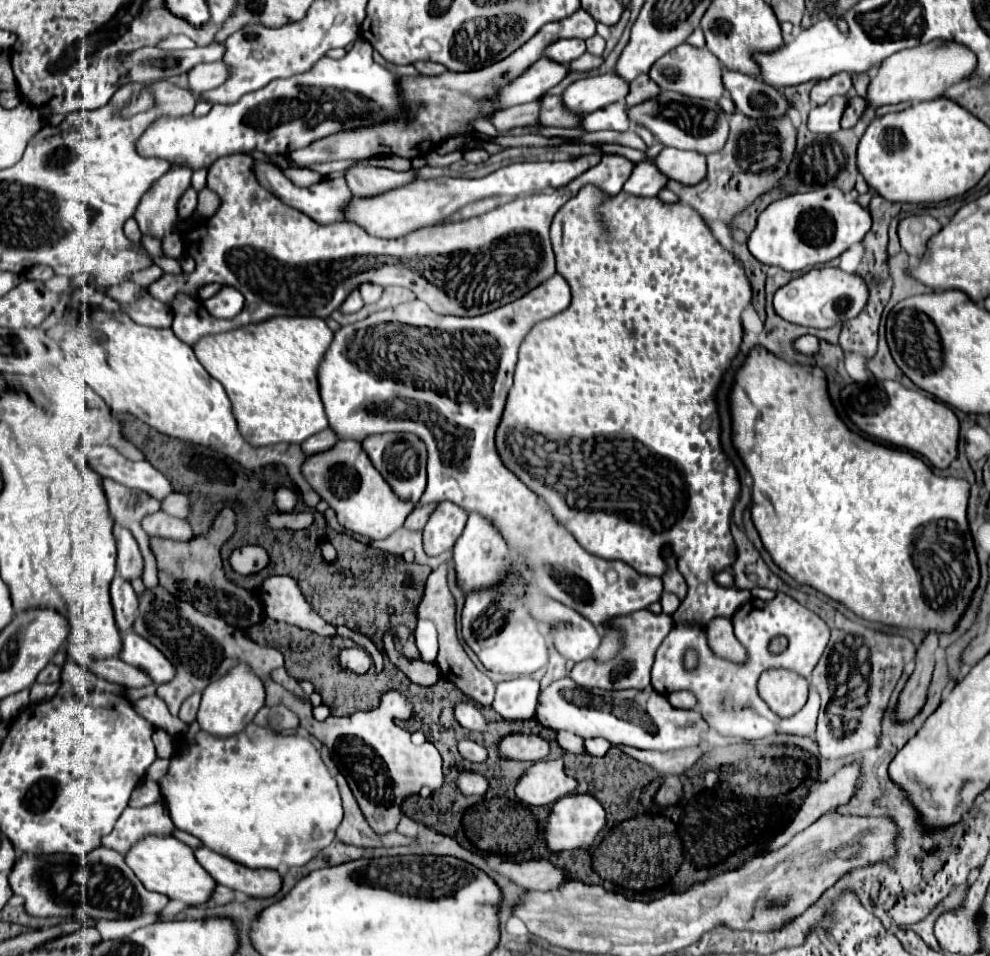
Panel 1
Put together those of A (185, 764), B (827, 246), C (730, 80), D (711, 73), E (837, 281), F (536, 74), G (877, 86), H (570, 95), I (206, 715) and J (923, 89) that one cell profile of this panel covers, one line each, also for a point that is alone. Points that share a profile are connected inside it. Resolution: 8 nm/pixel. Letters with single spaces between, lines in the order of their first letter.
A
B
C
D
E
F
G J
H
I

